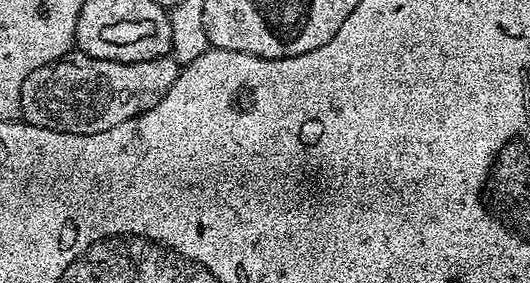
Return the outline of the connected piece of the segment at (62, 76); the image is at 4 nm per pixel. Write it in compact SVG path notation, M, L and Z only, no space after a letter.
M70 53L63 59L57 59L45 67L35 69L27 81L21 86L20 118L39 129L55 129L59 133L103 133L107 129L115 129L122 121L131 121L131 117L147 113L147 109L155 109L163 97L167 97L167 89L175 85L179 65L172 57L162 57L151 61L135 61L120 63L119 61L103 61L92 59L90 55Z

